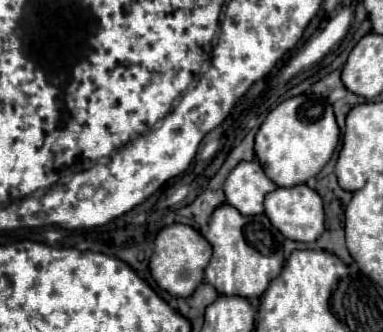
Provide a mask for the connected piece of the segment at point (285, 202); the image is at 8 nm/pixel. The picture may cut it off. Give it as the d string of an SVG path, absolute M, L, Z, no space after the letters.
M295 185L295 187L277 187L271 191L265 199L265 215L271 219L273 227L283 233L285 239L311 243L315 241L323 229L325 229L325 215L323 215L323 203L315 189L307 185Z

